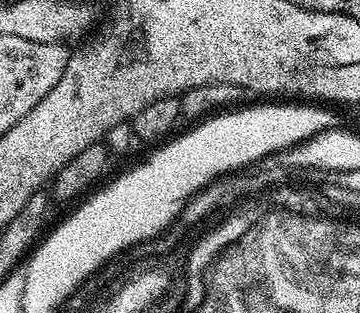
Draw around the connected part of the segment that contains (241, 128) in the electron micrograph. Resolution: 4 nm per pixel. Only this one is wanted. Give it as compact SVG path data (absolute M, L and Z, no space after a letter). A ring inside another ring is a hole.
M296 105L300 106L252 106L249 110L236 108L231 112L220 112L193 125L196 127L186 131L181 138L173 137L165 141L156 148L161 150L154 151L141 166L126 171L105 190L97 189L97 194L89 202L81 201L81 206L57 230L49 229L43 241L31 251L36 256L35 262L82 262L82 274L90 272L95 275L102 265L123 255L129 247L163 234L179 217L188 190L196 190L208 174L216 174L216 170L224 170L224 166L236 166L236 162L248 162L248 158L256 158L256 154L272 150L272 146L284 146L284 142L293 145L296 138L321 134L324 130L334 130L341 125L339 116L331 114L328 111L331 109L323 105Z

